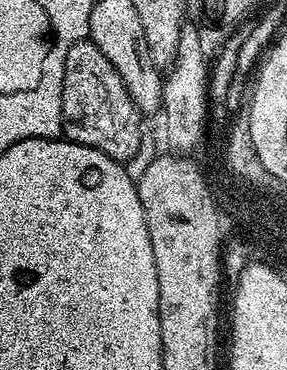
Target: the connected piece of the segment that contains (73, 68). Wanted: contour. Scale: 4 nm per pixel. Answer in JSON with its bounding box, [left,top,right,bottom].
[62,38,144,162]

